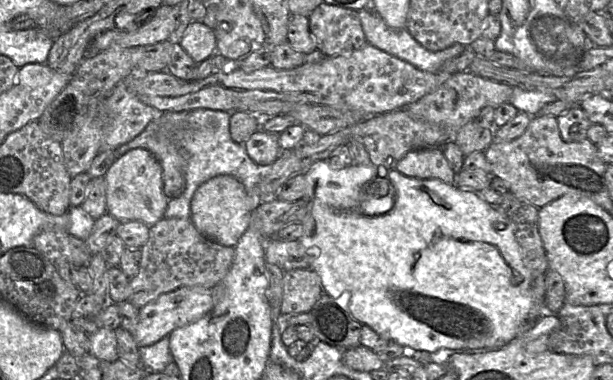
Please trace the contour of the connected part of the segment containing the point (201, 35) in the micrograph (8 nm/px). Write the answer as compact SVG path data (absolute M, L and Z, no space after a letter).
M193 21L186 29L180 43L196 63L207 60L217 50L215 31L202 21Z

